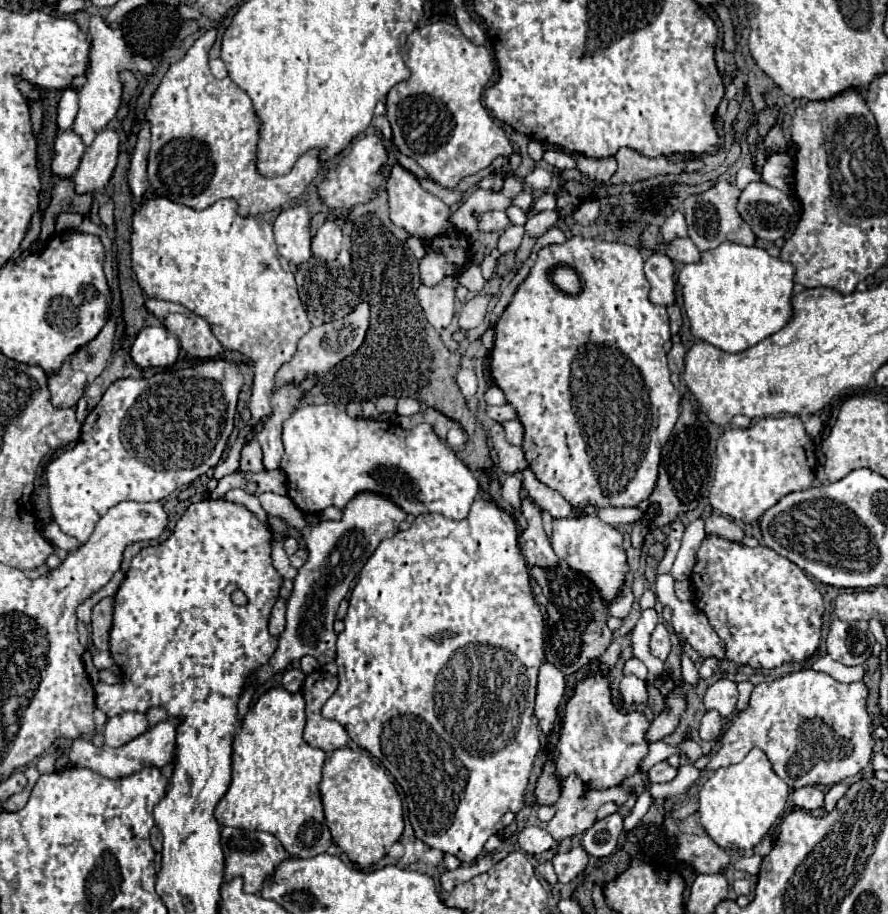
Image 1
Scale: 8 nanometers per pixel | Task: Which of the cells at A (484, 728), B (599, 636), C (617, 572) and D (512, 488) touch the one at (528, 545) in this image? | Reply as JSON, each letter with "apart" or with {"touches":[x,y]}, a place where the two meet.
{"A":{"touches":[521,550]},"B":{"touches":[544,567]},"C":{"touches":[553,548]},"D":{"touches":[520,503]}}

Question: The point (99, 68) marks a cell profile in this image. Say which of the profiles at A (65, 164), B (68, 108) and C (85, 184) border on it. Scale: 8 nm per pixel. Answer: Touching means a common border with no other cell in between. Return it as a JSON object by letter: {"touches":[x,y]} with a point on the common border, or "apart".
{"A":{"touches":[80,136]},"B":{"touches":[77,110]},"C":{"touches":[96,135]}}

